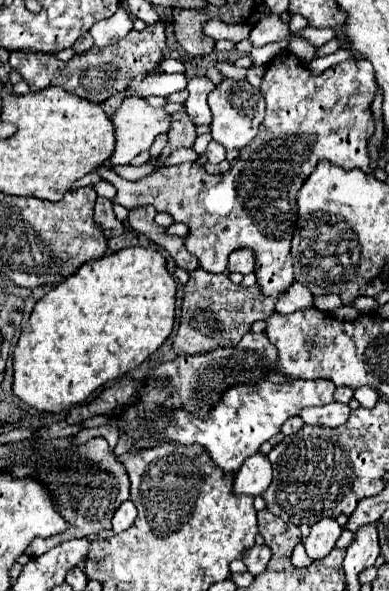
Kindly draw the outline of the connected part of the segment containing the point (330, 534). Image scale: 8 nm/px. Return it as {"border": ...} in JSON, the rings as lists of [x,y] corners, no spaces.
{"border":[[[325,518],[325,520],[313,524],[309,538],[303,542],[307,554],[309,554],[313,560],[325,558],[325,556],[335,548],[335,542],[337,542],[337,538],[341,536],[341,530],[343,530],[343,528],[341,528],[341,526],[337,524],[337,520],[333,520],[333,518]]]}

